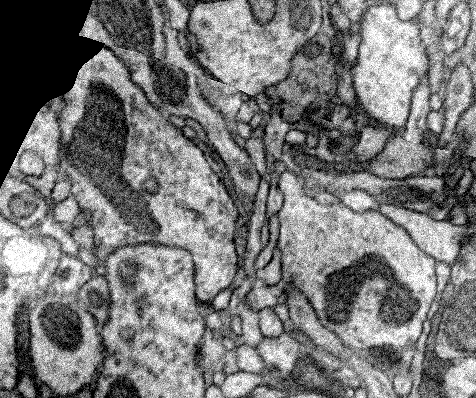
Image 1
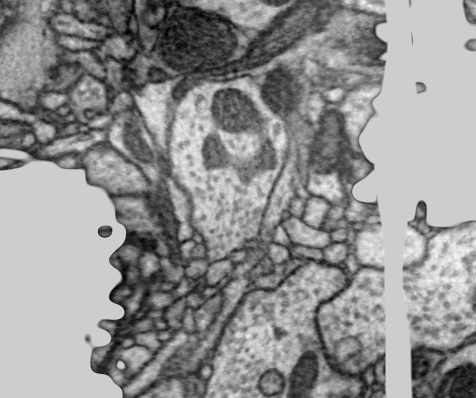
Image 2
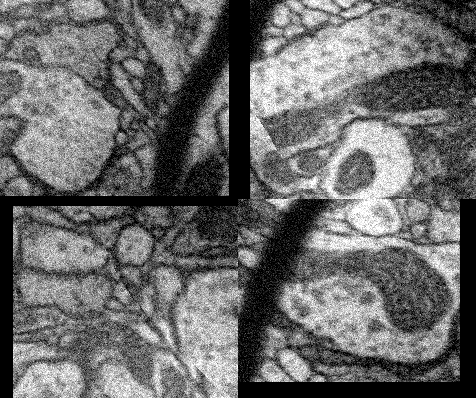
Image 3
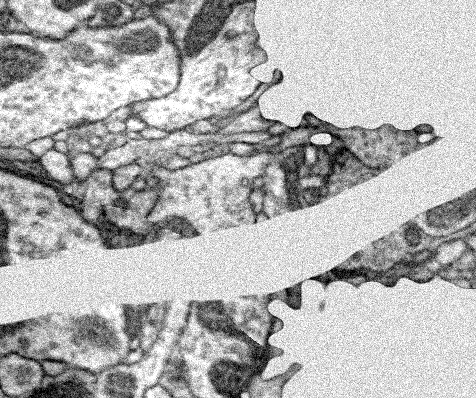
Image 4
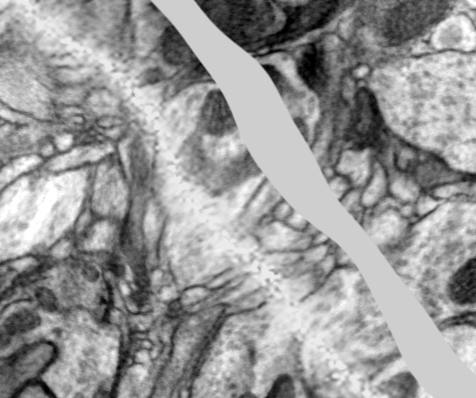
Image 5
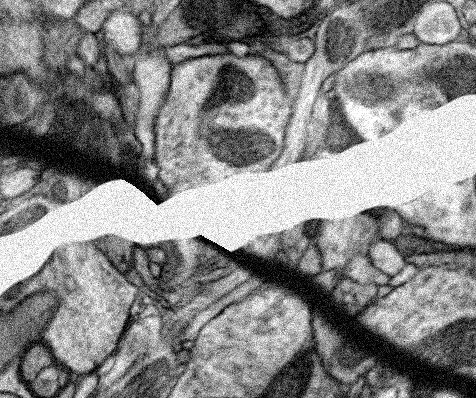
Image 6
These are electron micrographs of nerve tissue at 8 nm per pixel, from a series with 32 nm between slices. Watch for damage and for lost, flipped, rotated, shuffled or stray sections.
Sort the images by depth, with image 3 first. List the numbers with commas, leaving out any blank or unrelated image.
3, 6, 4, 1, 5, 2

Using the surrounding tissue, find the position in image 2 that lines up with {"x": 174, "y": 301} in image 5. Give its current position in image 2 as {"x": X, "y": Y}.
{"x": 202, "y": 274}

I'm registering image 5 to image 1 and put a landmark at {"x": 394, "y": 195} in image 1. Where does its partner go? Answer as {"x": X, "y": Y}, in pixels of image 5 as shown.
{"x": 142, "y": 185}

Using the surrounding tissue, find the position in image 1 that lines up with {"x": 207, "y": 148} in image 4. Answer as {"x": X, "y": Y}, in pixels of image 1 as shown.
{"x": 267, "y": 236}

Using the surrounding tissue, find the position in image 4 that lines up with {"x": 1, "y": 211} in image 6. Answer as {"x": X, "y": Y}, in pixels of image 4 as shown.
{"x": 469, "y": 229}

